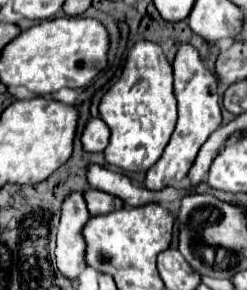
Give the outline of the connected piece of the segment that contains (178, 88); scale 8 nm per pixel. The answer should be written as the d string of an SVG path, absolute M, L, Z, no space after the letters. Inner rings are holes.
M177 43L177 55L173 61L173 91L179 105L179 119L161 159L147 171L147 189L163 189L173 177L177 177L177 181L183 179L187 175L187 169L191 167L191 161L195 161L195 153L199 153L199 145L203 145L203 141L207 141L207 137L221 125L217 79L201 63L197 49L189 43Z

